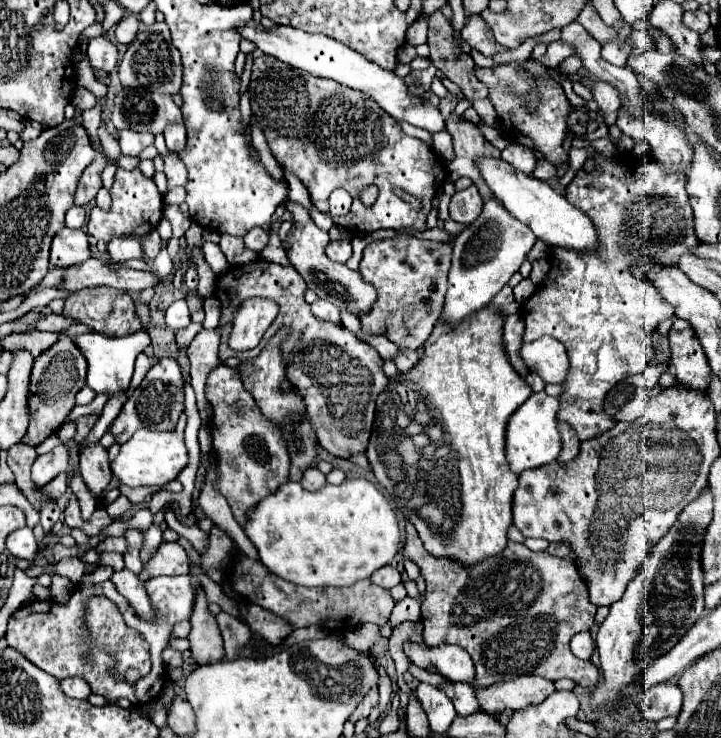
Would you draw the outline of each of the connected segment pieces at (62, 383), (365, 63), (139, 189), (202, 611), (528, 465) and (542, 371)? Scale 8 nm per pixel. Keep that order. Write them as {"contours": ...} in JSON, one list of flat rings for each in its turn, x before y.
{"contours":[[[60,335,58,343,54,343,34,361,32,379,30,379,30,397,28,397,30,425,22,443,36,447,48,435,58,431,58,425,74,407,74,395,86,385,86,369,88,369,86,357,82,355,82,351,78,351,76,343,68,335]],[[250,21,246,25,238,27,240,35,248,41,252,41,258,49,262,49,266,55,274,55,276,59,284,61,290,67,302,69,314,77,324,77,324,79,334,79,340,85,346,85,350,89,356,89,364,95,368,95,370,99,374,99,386,113,390,113,394,119,404,119,416,127,422,127,430,133,434,131,442,131,444,127,444,119,440,115,440,111,430,103,430,101,422,101,420,97,408,95,408,89,404,85,404,79,396,77,392,71,382,69,376,63,370,63,366,57,362,57,358,51,342,45,340,41,334,41,326,35,312,35,306,33,302,29,294,29,294,27,276,27,274,31,264,31,262,25]],[[118,169,116,177,114,177,114,185,110,189,112,195,112,205,110,209,100,209,98,205,92,207,90,217,88,217,88,233,96,239,104,239,110,241,114,235,146,235,154,229,154,225,158,225,158,221,162,219,162,195,156,187,156,183,148,177,144,177,140,173,140,169,134,171,126,171,126,169]],[[198,589,194,611,192,611,192,617,190,617,192,631,188,635,190,651,192,651,192,657,196,659,196,665,224,661,222,635,218,631,214,615,210,615,206,611,206,607,208,607,208,601,206,601,204,593]],[[540,391,540,393,530,395,530,399,520,407,520,411,516,411,514,417,510,417,508,427,506,427,506,457,508,457,510,469,516,475,528,469,544,467,558,459,560,449,562,449,562,437,556,423,558,407,560,403,556,397,550,397,544,391]],[[540,337,532,343,522,343,520,357,532,373,538,373,546,383,562,383,568,373,566,349,554,337]]]}

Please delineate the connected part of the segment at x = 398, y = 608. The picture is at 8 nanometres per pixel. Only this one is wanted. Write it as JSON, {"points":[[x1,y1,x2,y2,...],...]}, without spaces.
{"points":[[407,596,404,600,401,600,395,604,389,619,389,623,392,628,406,620,415,622,420,619,420,602,411,599,411,597]]}

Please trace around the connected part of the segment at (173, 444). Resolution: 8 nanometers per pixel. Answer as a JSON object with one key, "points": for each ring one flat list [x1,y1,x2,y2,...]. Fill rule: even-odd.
{"points":[[186,413,180,415,178,427,172,433,156,433,156,431,136,431,132,439,128,439,122,447,118,457,112,461,110,469,112,475,120,479,124,485,144,485,144,487,154,487,154,485,164,485,188,465,188,453,184,445,184,427,186,427]]}

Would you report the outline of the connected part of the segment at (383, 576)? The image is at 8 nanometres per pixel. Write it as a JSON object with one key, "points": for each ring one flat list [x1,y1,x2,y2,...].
{"points":[[386,565,386,567,378,569,378,571,374,571,374,575,372,575,370,579,372,579,376,585,384,587,384,589,392,589,394,585,400,583,400,571,398,571,396,567,392,567,392,565]]}

